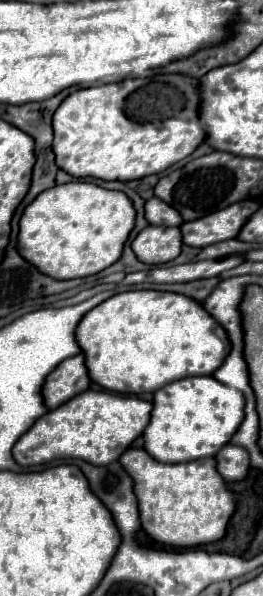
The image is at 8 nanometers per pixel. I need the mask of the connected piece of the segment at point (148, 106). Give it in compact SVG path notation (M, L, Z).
M158 74L154 78L126 78L116 84L82 88L72 92L52 116L52 150L56 166L74 178L98 180L140 180L158 174L182 158L190 156L202 142L204 130L198 122L198 80L178 74Z

